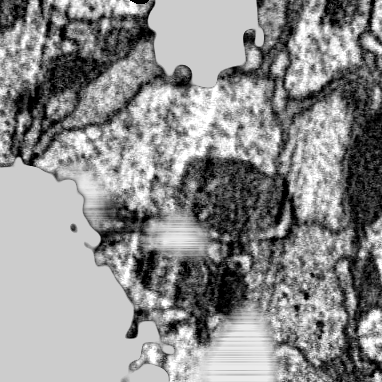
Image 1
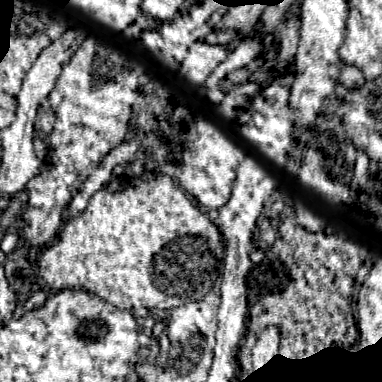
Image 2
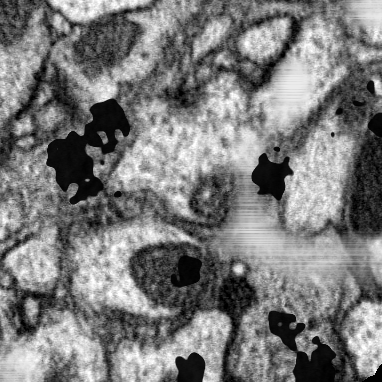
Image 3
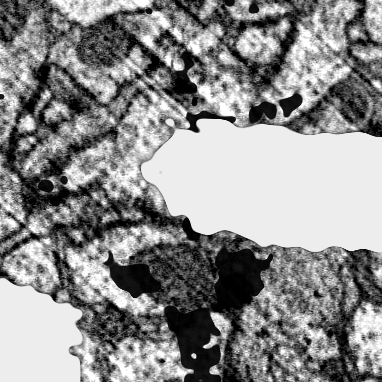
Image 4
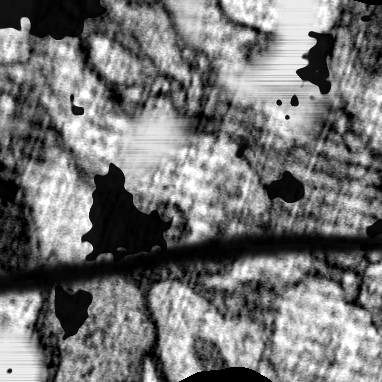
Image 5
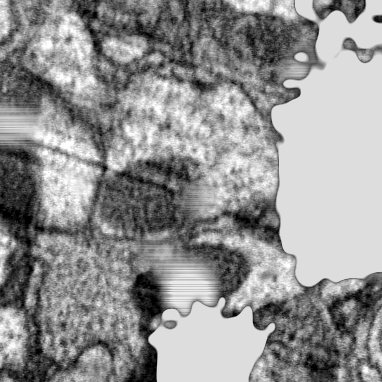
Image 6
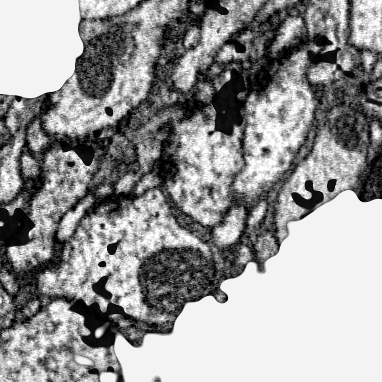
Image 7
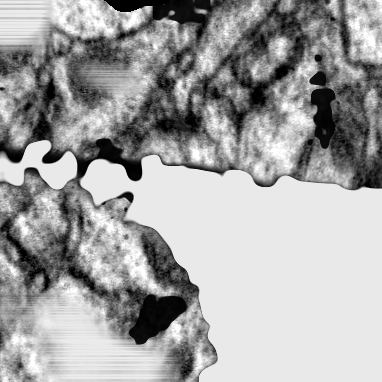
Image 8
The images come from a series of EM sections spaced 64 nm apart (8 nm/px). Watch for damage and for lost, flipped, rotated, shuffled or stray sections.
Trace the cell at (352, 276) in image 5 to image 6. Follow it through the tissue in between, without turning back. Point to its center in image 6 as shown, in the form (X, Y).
(349, 307)

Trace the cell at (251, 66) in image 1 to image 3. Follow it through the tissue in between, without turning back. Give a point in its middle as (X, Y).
(264, 44)

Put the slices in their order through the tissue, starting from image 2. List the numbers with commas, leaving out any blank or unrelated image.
2, 7, 8, 5, 3, 4, 6, 1

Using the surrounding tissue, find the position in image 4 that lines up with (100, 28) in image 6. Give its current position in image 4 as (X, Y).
(281, 28)

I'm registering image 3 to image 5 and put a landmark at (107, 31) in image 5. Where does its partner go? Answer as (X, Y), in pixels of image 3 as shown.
(274, 10)

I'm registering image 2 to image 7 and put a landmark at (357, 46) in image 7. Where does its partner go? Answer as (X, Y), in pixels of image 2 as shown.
(351, 56)

